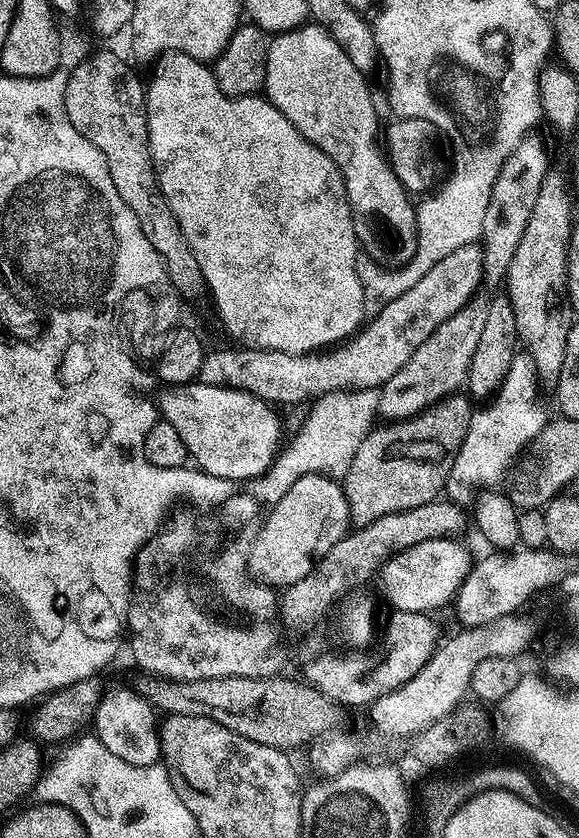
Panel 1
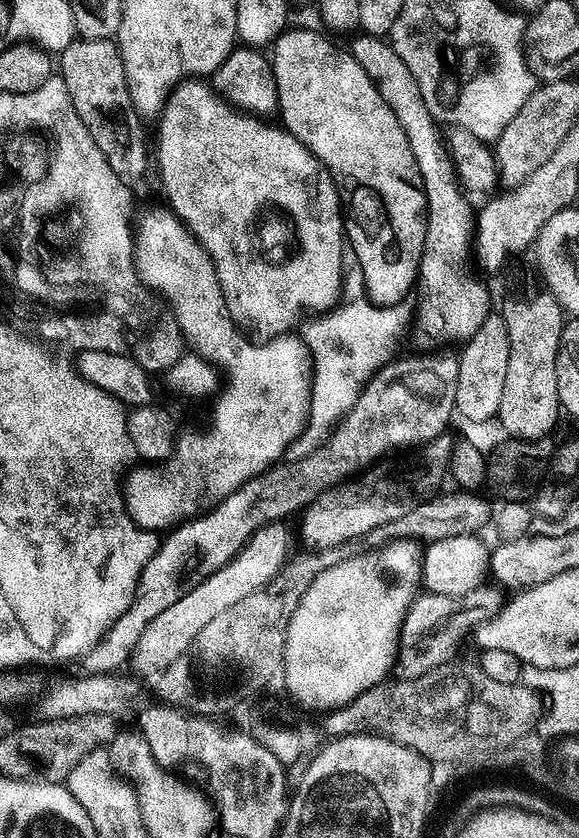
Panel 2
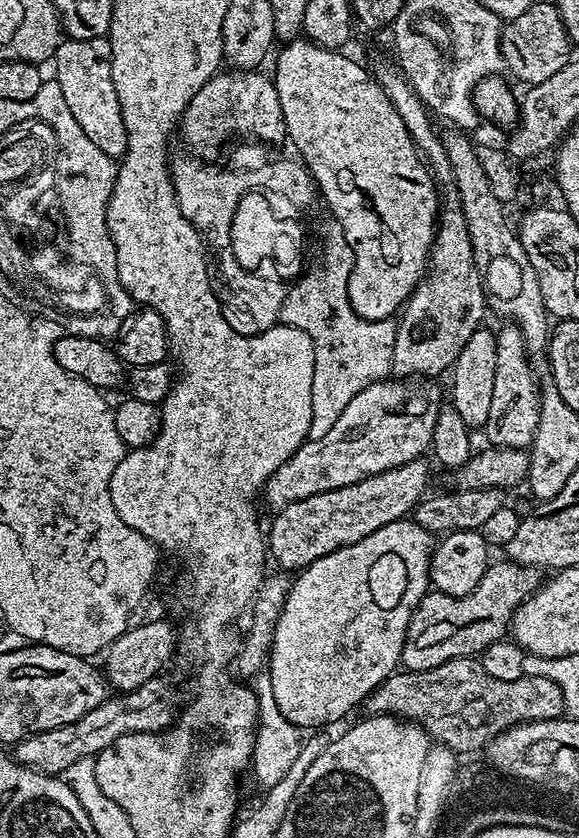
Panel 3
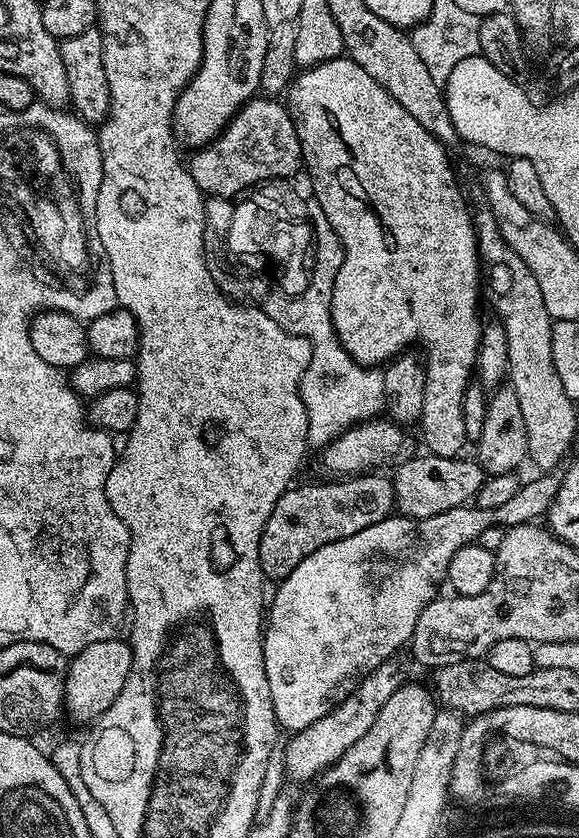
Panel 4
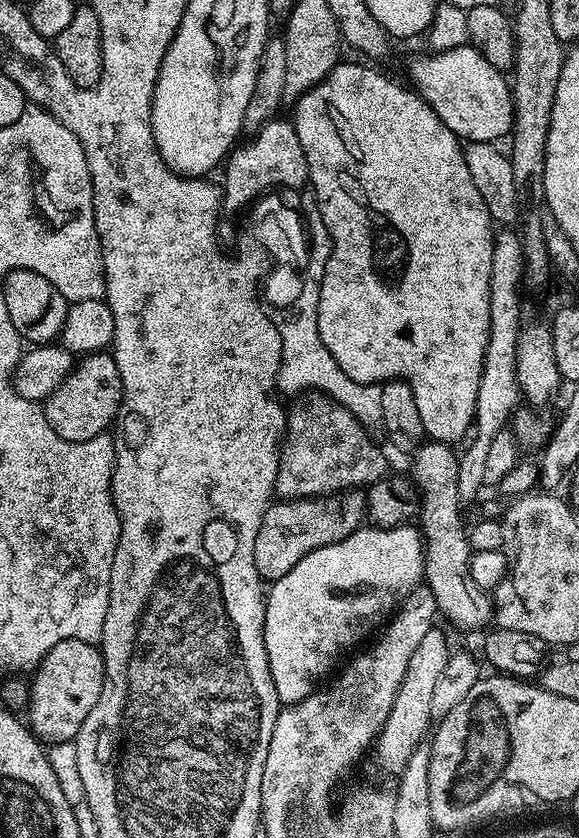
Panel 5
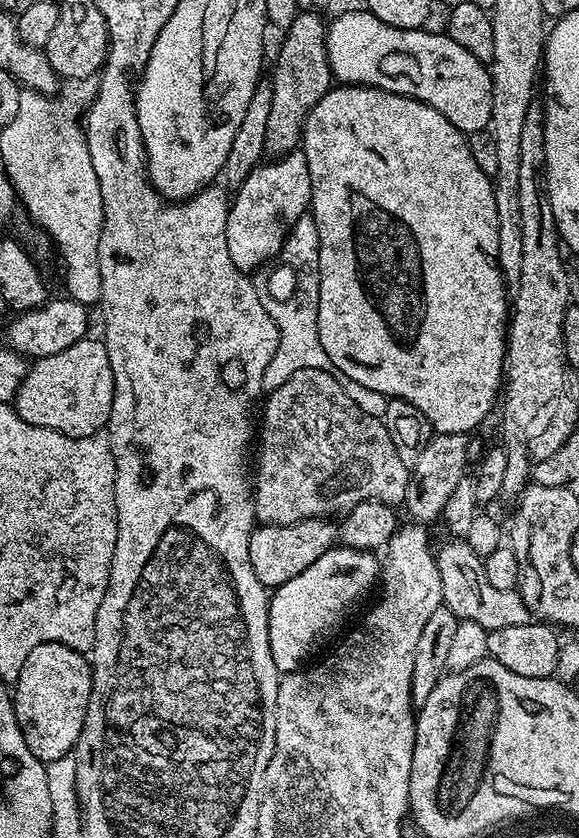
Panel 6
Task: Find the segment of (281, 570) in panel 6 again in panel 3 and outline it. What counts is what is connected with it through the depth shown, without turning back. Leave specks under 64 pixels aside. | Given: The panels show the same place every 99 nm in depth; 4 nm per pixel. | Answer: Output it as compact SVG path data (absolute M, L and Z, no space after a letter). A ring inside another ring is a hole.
M424 458L419 460L411 460L402 466L398 466L394 470L386 470L382 474L374 474L370 478L362 478L362 482L354 482L350 486L342 486L338 490L326 490L322 494L314 494L314 498L302 498L302 502L294 502L290 506L279 509L279 511L275 513L276 517L274 517L272 520L272 529L267 529L266 532L266 548L270 553L271 559L272 556L274 559L276 559L276 564L278 567L280 567L277 569L288 570L284 568L296 568L295 570L303 570L305 568L309 568L309 566L318 558L322 558L326 554L330 554L339 548L350 546L354 542L362 542L362 538L366 538L370 534L374 534L374 530L378 530L390 522L405 519L405 517L407 517L409 513L415 509L416 505L419 504L421 500L425 499L426 491L424 492L424 490L428 486L428 464L426 461L427 459Z

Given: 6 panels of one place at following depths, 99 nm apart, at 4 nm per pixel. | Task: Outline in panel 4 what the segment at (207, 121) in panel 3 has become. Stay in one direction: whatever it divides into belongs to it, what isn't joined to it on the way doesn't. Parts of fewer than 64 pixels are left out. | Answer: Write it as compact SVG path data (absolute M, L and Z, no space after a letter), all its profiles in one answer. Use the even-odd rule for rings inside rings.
M253 98L232 115L224 131L210 144L197 148L187 157L188 173L198 182L200 191L212 198L236 198L247 193L249 189L266 180L292 178L296 171L301 171L304 155L294 130L292 115L287 107L276 98Z

